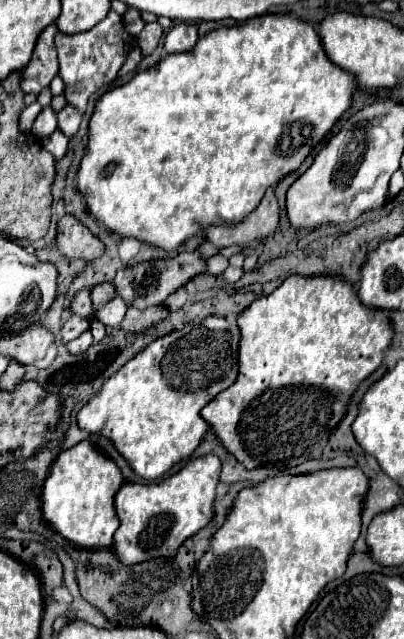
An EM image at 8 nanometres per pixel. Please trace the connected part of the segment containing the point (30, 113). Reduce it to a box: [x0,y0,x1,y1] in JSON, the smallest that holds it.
[19,104,41,134]

